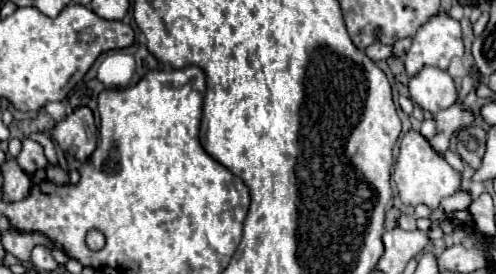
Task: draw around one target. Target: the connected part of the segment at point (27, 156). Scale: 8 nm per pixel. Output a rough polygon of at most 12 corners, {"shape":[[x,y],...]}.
{"shape":[[24,138],[16,160],[24,172],[48,164],[42,144]]}

